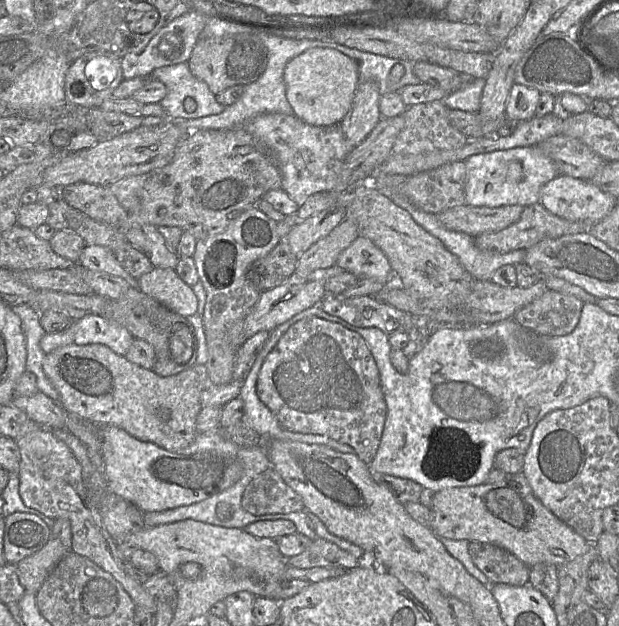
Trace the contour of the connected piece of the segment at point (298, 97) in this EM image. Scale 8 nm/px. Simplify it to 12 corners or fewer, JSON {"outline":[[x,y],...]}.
{"outline":[[312,47],[284,69],[295,116],[339,123],[360,82],[358,63]]}

